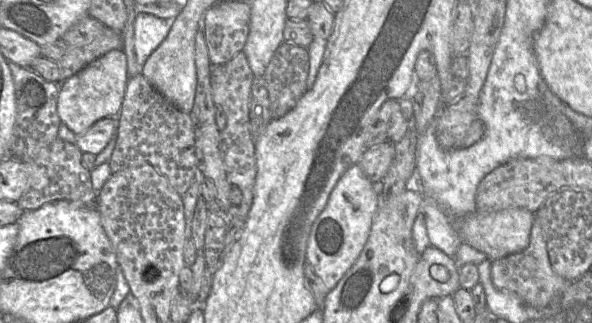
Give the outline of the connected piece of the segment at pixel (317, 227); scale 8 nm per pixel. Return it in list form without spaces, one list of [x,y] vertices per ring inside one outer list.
[[[356,163],[341,176],[327,204],[312,225],[306,248],[306,262],[321,278],[327,291],[336,287],[357,261],[371,232],[379,205],[373,183]]]

